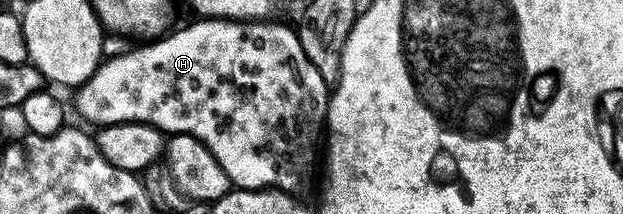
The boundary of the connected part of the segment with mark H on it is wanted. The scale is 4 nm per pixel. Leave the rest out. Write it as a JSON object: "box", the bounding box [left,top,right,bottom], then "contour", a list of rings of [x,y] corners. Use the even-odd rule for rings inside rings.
{"box":[74,17,331,195],"contour":[[[208,17],[194,19],[191,25],[183,29],[175,28],[165,35],[142,43],[139,49],[127,48],[125,53],[117,57],[107,57],[98,66],[95,73],[83,84],[79,85],[74,94],[74,105],[78,113],[86,121],[91,121],[94,127],[115,125],[116,123],[144,123],[156,127],[163,135],[183,133],[192,135],[216,155],[216,163],[224,167],[224,175],[228,175],[234,189],[278,189],[281,193],[302,195],[314,177],[314,168],[320,165],[320,150],[324,145],[324,130],[326,128],[326,108],[330,102],[331,90],[328,83],[312,67],[308,55],[304,55],[304,47],[300,47],[300,39],[293,28],[277,25],[277,20],[263,19],[261,21],[228,21],[225,17]]]}

